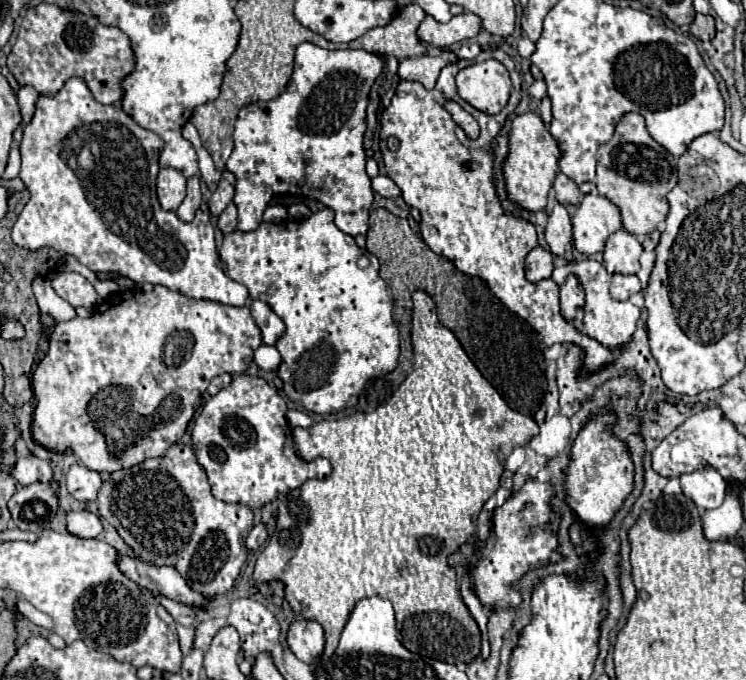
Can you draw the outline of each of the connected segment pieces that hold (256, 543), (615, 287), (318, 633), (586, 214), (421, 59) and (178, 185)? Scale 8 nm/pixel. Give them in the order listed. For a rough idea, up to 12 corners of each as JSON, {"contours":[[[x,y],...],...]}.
{"contours":[[[265,524],[249,532],[245,544],[257,550],[267,540]],[[613,274],[611,296],[615,300],[629,300],[641,290],[635,274]],[[295,618],[287,644],[299,660],[315,662],[325,646],[321,624]],[[597,192],[573,216],[581,254],[603,252],[621,212]],[[451,50],[441,56],[401,60],[401,80],[421,82],[433,90],[443,66],[457,56]],[[175,168],[157,176],[163,210],[177,210],[185,198],[187,180]]]}

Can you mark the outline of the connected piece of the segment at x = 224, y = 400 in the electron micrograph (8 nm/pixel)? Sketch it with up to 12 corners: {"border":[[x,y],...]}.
{"border":[[235,376],[191,440],[215,498],[261,508],[329,460],[297,456],[287,404]]}

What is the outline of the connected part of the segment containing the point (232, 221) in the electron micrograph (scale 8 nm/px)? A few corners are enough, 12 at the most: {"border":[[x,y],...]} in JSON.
{"border":[[233,202],[219,216],[223,234],[237,230],[237,206]]}

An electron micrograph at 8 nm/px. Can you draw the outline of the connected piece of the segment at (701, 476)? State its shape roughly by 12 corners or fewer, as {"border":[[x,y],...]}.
{"border":[[713,466],[681,476],[701,510],[719,508],[727,482]]}

